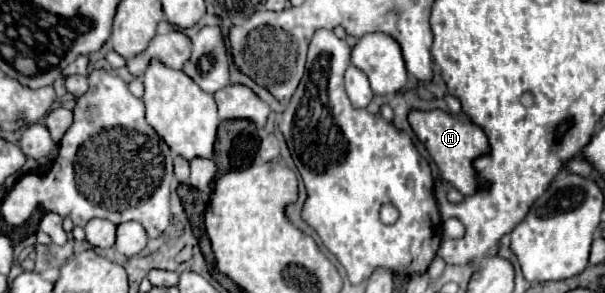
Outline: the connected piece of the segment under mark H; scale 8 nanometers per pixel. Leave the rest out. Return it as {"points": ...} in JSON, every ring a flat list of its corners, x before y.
{"points":[[413,108,409,112,409,124,411,124,413,132,417,134,417,138,425,144,425,148,433,156,435,164,441,170,443,180,447,180,453,188,457,188,465,196,473,194,477,190,477,176,475,176,471,162,473,162,473,158,489,152,489,142,487,142,485,132,477,124,473,124,461,116,443,112,439,108,435,108,435,110]]}

